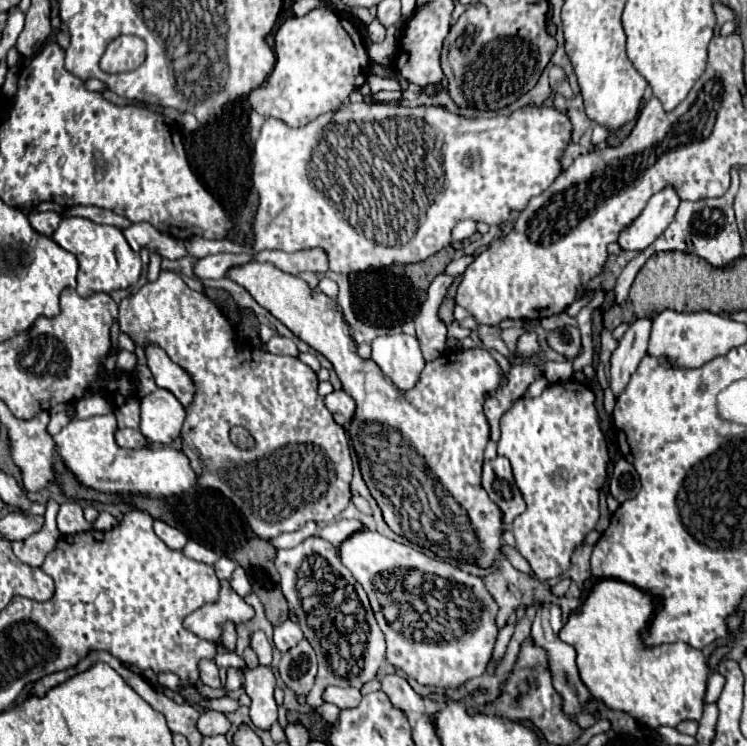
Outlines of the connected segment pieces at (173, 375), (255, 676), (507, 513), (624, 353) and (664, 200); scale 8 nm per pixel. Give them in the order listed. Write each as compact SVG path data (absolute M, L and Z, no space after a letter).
M147 346L145 356L147 356L147 366L153 372L157 386L173 392L175 398L183 406L189 406L193 400L193 394L197 392L189 374L181 366L171 362L171 358L165 354L165 350L161 350L157 346Z
M255 666L243 670L245 682L243 688L251 698L251 720L257 728L269 730L273 722L277 722L277 704L273 698L275 676L271 666Z
M497 456L495 460L485 460L483 488L487 490L489 498L503 510L503 524L511 526L511 522L525 512L525 502L513 482L511 464L505 456Z
M643 318L629 326L625 336L621 338L617 350L611 358L611 390L615 398L625 390L629 384L629 378L633 370L637 370L637 364L647 354L647 342L651 332L651 320Z
M671 186L653 194L645 210L641 212L641 216L627 230L621 232L619 246L623 250L639 250L639 252L645 250L673 222L679 204L681 204L681 198Z

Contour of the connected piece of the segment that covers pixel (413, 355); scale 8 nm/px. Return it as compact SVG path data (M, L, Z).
M377 336L371 342L371 348L371 360L395 382L399 390L411 390L417 384L425 360L415 336Z

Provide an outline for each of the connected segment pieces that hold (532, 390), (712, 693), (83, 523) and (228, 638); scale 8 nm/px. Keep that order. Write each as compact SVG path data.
M545 377L536 380L525 392L522 398L532 398L541 395L543 390L549 386L549 382Z
M713 672L709 676L709 682L707 682L707 694L705 694L705 702L717 702L721 690L725 686L725 678L719 674L719 672Z
M65 502L57 512L57 530L61 535L77 534L91 530L91 524L83 516L83 508L77 502Z
M225 622L221 628L223 628L223 634L221 634L221 642L219 642L219 644L221 644L225 650L233 652L237 644L236 626L233 622Z

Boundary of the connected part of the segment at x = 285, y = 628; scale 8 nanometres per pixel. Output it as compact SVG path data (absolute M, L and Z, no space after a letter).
M285 620L273 632L273 642L281 652L287 652L293 646L297 646L299 640L303 640L303 632L301 632L299 624L293 622L293 620Z

